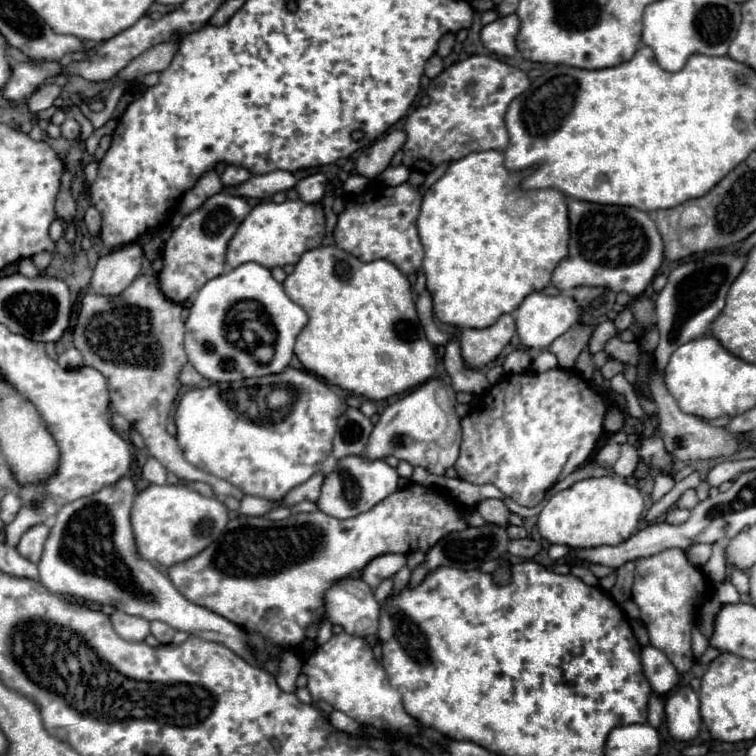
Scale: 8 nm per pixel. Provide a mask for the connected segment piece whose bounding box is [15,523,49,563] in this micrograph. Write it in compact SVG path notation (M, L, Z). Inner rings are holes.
M39 523L29 527L23 537L19 539L19 543L15 545L17 553L23 555L25 559L29 559L31 563L37 563L37 559L41 559L41 547L45 543L45 535L49 535L49 527Z

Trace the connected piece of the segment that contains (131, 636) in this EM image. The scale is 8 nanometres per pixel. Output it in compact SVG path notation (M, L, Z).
M115 611L111 615L111 623L113 623L117 635L121 635L125 641L141 643L149 635L149 621L147 619L125 615L123 611Z

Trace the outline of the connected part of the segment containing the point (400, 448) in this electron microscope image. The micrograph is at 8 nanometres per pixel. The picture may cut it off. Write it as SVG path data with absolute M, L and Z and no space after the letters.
M429 379L405 397L391 403L379 417L379 423L369 435L369 443L361 453L367 459L383 459L395 455L407 463L421 465L435 475L443 475L445 469L453 467L461 445L461 425L455 411L455 391L441 379Z

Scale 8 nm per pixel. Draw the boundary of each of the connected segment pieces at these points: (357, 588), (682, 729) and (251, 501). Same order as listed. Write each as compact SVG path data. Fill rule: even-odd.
M345 577L327 589L323 599L327 621L341 625L345 633L355 637L377 633L379 603L365 581Z
M681 685L665 703L665 723L669 735L677 741L691 741L699 735L701 715L699 697L689 685Z
M245 495L241 499L241 507L239 513L241 515L267 515L269 511L273 511L273 501L265 499L265 497L255 497L255 495Z

